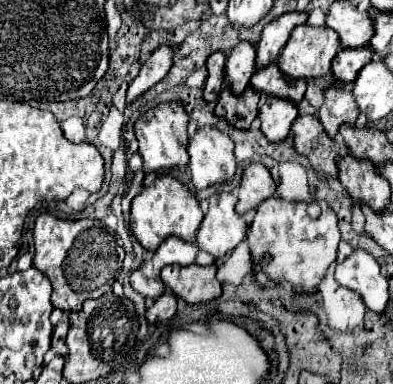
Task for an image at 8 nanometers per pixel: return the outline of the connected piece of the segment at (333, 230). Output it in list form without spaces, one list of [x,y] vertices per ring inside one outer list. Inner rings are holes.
[[[269,197],[257,205],[255,221],[249,227],[249,247],[255,263],[255,271],[267,273],[269,279],[285,279],[295,287],[301,287],[307,293],[313,293],[327,273],[329,265],[337,259],[337,245],[341,241],[337,215],[327,209],[325,203],[319,203],[321,215],[317,219],[307,213],[309,203],[303,201],[285,201],[281,197]]]

